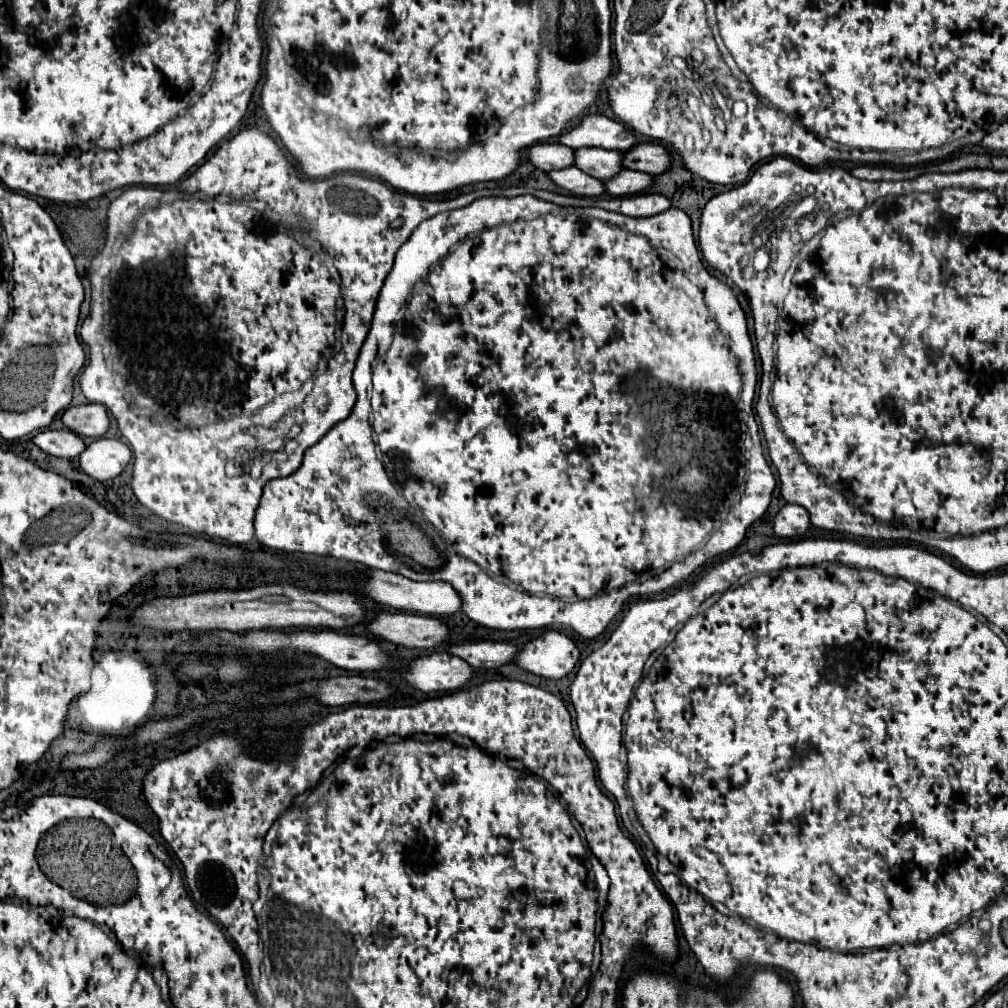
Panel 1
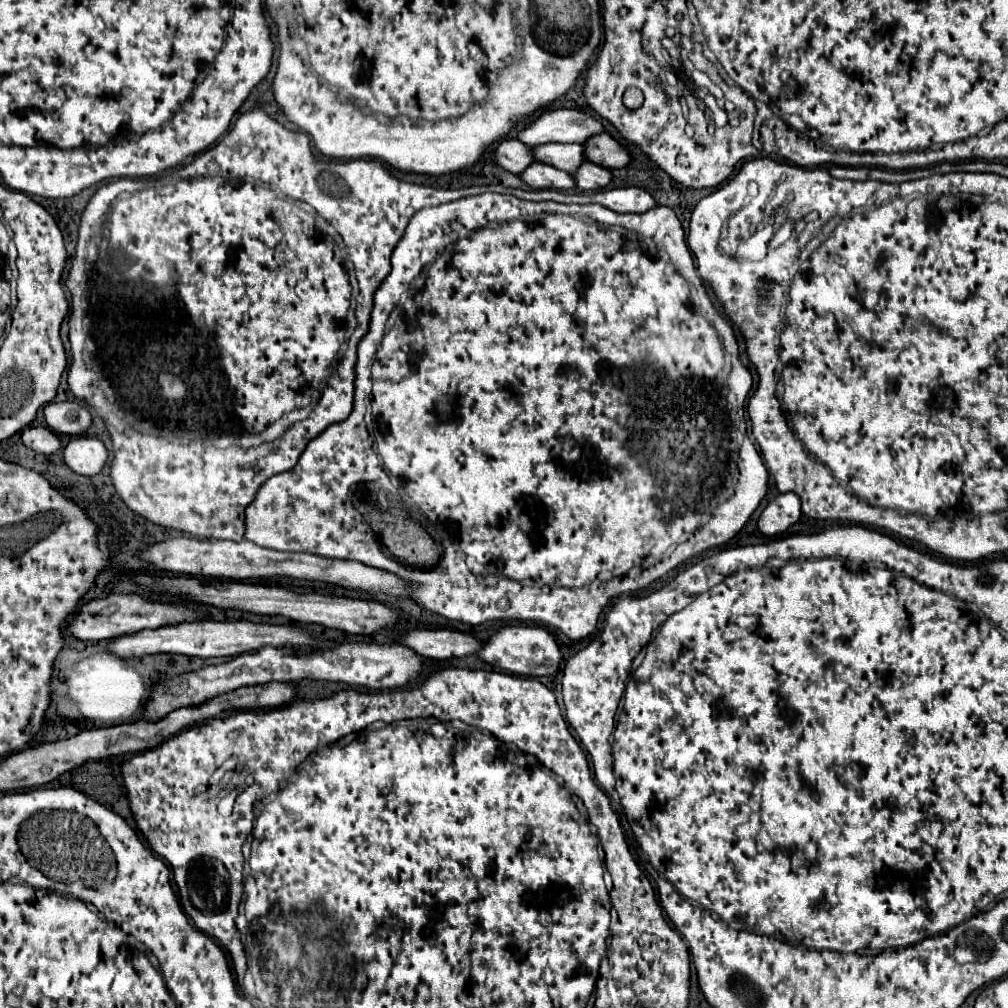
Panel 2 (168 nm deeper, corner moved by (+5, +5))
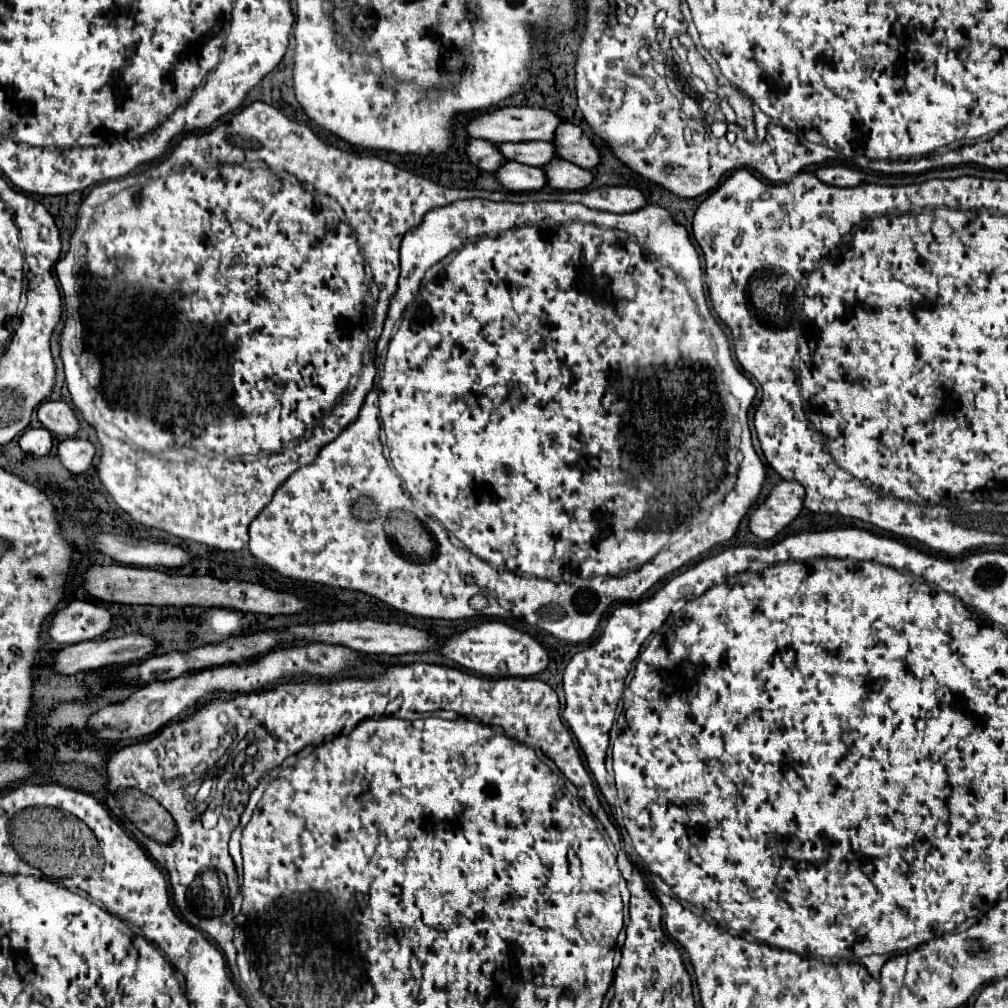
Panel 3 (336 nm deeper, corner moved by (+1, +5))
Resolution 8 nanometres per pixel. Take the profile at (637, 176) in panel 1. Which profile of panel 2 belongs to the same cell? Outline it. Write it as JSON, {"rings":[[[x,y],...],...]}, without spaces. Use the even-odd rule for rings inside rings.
{"rings":[[[584,162],[572,174],[572,178],[574,178],[578,190],[602,190],[612,180],[612,174],[610,174],[610,170],[598,166],[598,164]]]}

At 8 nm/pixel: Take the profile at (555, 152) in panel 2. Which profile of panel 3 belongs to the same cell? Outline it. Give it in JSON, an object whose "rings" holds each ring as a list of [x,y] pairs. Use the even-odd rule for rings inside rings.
{"rings":[[[518,142],[518,144],[498,144],[500,152],[514,162],[522,162],[528,166],[546,166],[556,158],[556,144],[552,142]],[[528,160],[528,162],[526,162]]]}

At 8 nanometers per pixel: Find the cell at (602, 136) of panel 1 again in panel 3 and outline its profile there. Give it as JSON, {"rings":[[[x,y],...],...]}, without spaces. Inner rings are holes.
{"rings":[[[506,106],[506,108],[498,108],[492,112],[484,112],[480,116],[476,116],[470,124],[468,124],[468,134],[472,138],[484,138],[484,140],[492,140],[496,144],[500,142],[520,142],[520,140],[552,140],[552,132],[556,132],[556,124],[562,124],[564,120],[544,108],[514,108],[514,106]]]}

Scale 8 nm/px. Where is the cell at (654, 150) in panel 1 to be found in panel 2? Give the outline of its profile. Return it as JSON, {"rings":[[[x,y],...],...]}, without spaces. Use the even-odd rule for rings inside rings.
{"rings":[[[600,132],[584,142],[584,160],[614,170],[624,168],[630,162],[630,154],[608,132]]]}

